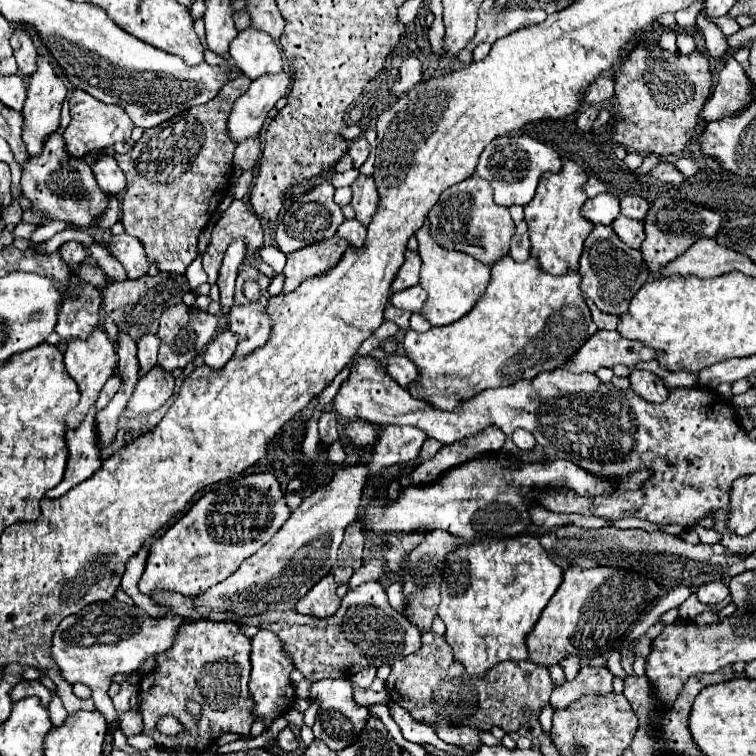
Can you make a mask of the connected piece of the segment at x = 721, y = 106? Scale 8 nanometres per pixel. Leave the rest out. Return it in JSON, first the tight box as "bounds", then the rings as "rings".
{"bounds":[701,58,751,120],"rings":[[[729,58],[725,68],[719,72],[719,82],[711,100],[703,108],[701,118],[715,120],[723,118],[723,114],[735,114],[735,110],[743,110],[747,102],[751,102],[751,82],[747,82],[741,64]]]}

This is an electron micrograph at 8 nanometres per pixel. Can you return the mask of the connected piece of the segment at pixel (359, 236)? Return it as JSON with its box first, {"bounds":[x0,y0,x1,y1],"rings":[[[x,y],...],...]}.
{"bounds":[337,220,367,250],"rings":[[[345,220],[337,230],[337,236],[345,238],[349,242],[349,246],[353,246],[357,250],[365,244],[365,234],[367,234],[367,228],[357,220]]]}

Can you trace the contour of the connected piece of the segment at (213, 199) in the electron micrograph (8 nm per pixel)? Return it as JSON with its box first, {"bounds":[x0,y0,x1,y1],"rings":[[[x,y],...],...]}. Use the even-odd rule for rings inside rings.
{"bounds":[115,74,251,274],"rings":[[[237,74],[207,104],[185,110],[183,114],[177,114],[175,118],[145,130],[141,140],[133,146],[129,154],[115,154],[119,168],[127,176],[127,190],[121,200],[121,222],[125,226],[125,232],[141,240],[149,262],[157,262],[159,270],[163,272],[177,272],[177,274],[185,272],[185,268],[197,256],[195,246],[199,232],[205,228],[211,214],[217,210],[219,202],[229,192],[229,182],[233,174],[231,160],[233,160],[235,144],[231,144],[231,140],[227,138],[227,116],[233,102],[249,88],[249,84],[251,80],[247,76]]]}

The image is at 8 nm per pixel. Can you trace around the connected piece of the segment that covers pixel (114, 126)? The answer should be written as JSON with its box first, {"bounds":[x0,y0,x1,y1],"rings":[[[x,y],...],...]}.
{"bounds":[65,90,133,158],"rings":[[[75,90],[71,96],[71,122],[65,128],[65,150],[73,158],[83,158],[89,152],[105,150],[107,146],[113,146],[117,142],[127,142],[131,138],[133,122],[127,116],[127,112],[113,104],[103,104],[91,94],[83,90]]]}

